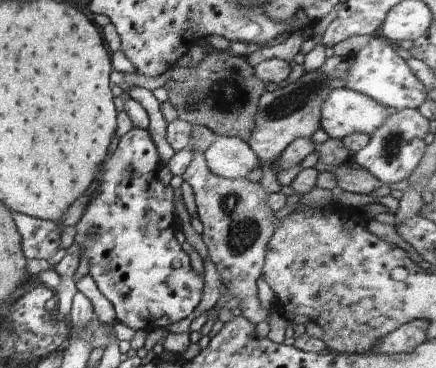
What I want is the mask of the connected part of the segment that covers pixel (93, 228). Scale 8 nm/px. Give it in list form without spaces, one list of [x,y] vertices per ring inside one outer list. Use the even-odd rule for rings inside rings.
[[[135,126],[132,127],[126,134],[124,134],[124,136],[122,136],[122,138],[120,138],[115,152],[108,160],[102,162],[102,166],[100,166],[98,172],[96,172],[96,178],[94,178],[92,188],[88,192],[90,200],[84,207],[84,212],[76,224],[77,233],[74,237],[74,243],[76,242],[82,251],[86,251],[85,255],[88,256],[89,259],[88,274],[92,276],[100,292],[104,294],[104,296],[110,300],[112,306],[114,306],[117,321],[135,331],[145,330],[146,332],[150,332],[157,328],[166,327],[174,322],[180,322],[180,320],[188,318],[188,316],[196,310],[200,300],[202,300],[202,292],[205,286],[202,276],[198,276],[192,269],[188,253],[185,251],[184,247],[176,241],[176,236],[174,235],[177,229],[174,188],[170,183],[163,183],[160,178],[158,178],[158,172],[161,165],[162,163],[158,154],[158,149],[156,148],[155,142],[152,140],[148,129],[141,129]]]

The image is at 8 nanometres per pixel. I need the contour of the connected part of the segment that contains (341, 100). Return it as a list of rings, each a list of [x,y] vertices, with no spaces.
[[[332,90],[322,104],[321,130],[327,137],[343,139],[354,133],[371,136],[395,110],[356,90]]]

